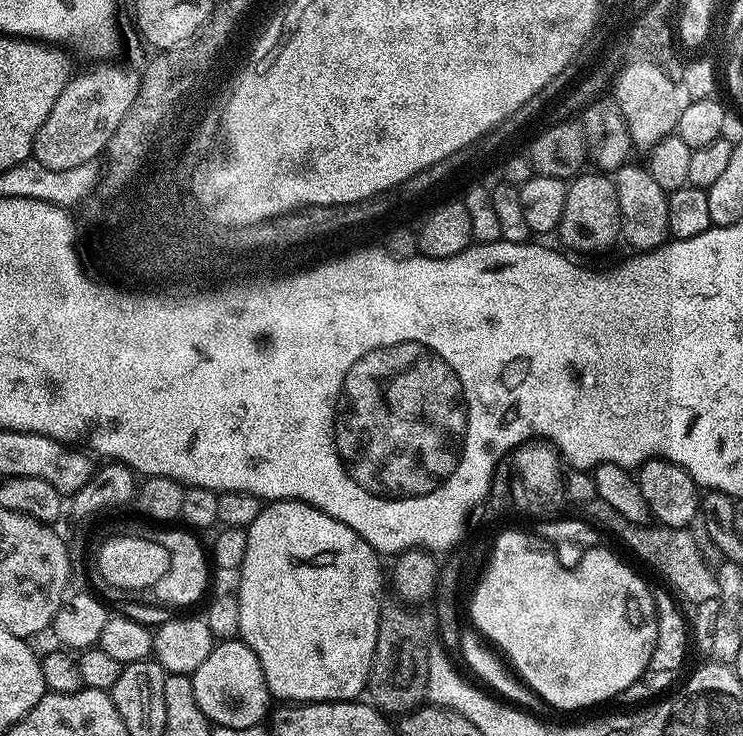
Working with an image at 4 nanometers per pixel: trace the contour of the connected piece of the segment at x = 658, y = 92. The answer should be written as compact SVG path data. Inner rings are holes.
M653 61L650 65L627 62L616 76L616 94L614 101L624 116L625 124L632 137L633 145L647 150L662 138L673 135L680 117L682 96L678 84L663 72L661 65Z

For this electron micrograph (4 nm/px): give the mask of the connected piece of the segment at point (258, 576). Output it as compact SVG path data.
M274 500L265 503L260 509L258 518L246 529L246 558L242 558L242 566L238 573L240 588L236 592L238 598L238 622L240 623L239 639L243 640L254 654L258 654L258 662L262 662L262 674L266 678L266 686L273 697L280 702L326 702L327 700L354 700L368 687L371 659L374 658L375 640L378 638L379 614L382 605L380 591L386 584L386 576L380 573L381 557L350 526L330 518L322 510L300 500Z

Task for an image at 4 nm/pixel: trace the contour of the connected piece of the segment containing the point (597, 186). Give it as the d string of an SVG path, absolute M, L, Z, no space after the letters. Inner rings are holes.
M581 171L571 178L566 190L566 206L562 209L562 218L558 229L558 237L565 244L569 253L604 252L620 235L620 207L618 206L618 190L616 181L603 171Z

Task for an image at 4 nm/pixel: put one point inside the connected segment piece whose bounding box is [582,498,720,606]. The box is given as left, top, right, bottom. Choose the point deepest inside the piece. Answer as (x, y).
(676, 554)

